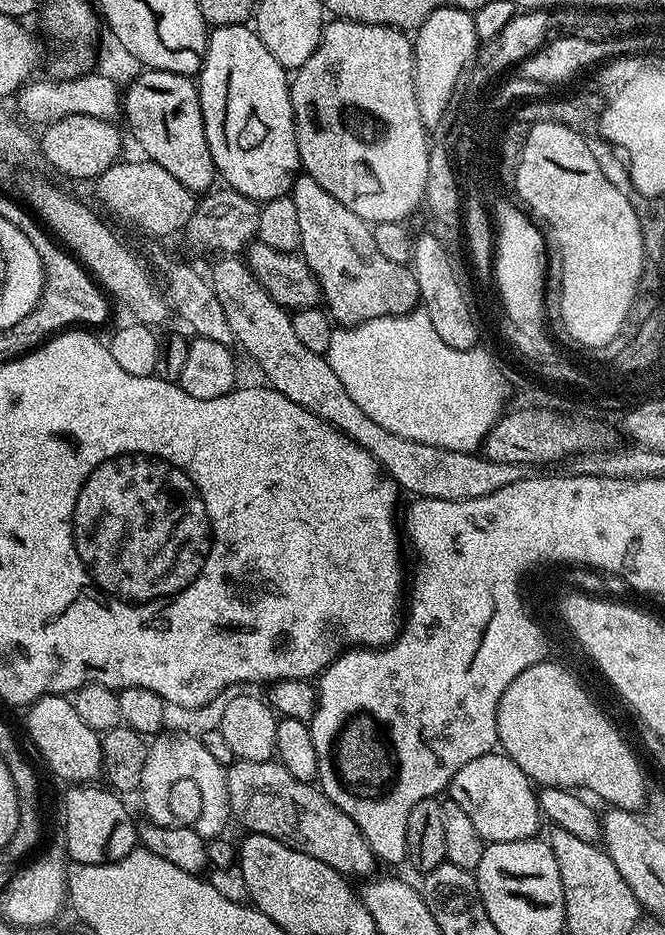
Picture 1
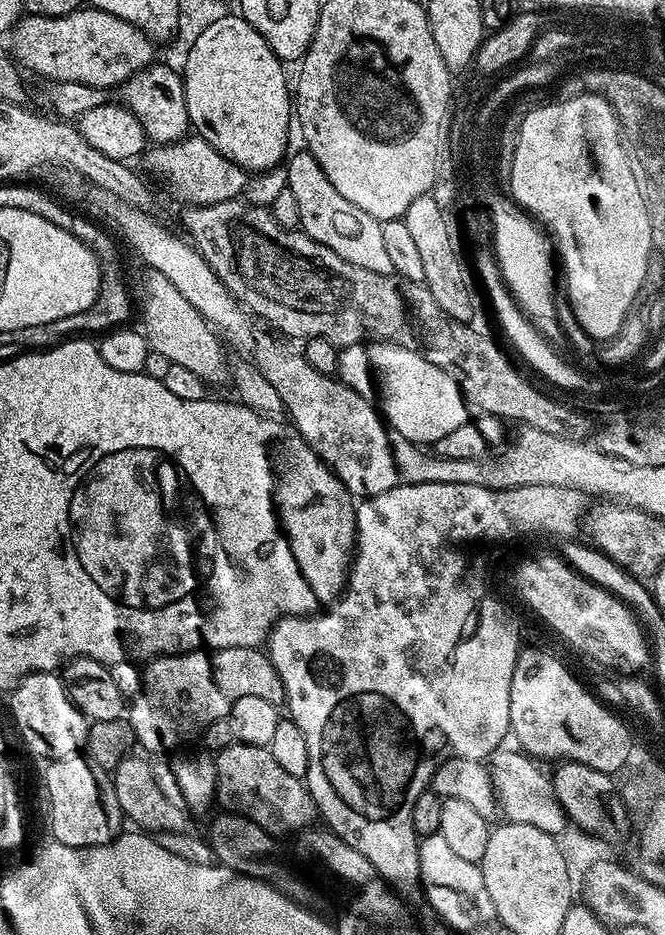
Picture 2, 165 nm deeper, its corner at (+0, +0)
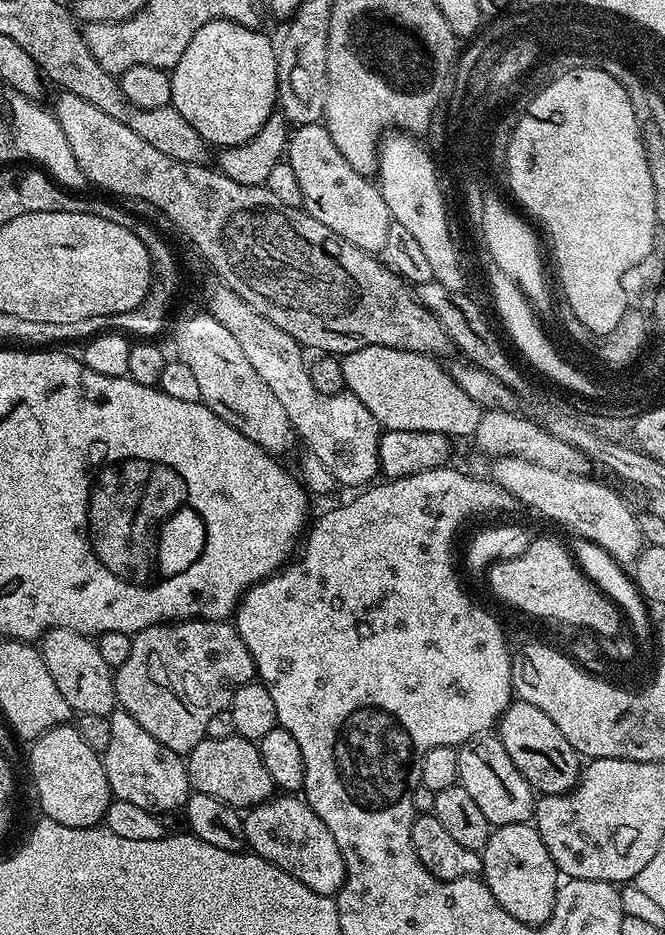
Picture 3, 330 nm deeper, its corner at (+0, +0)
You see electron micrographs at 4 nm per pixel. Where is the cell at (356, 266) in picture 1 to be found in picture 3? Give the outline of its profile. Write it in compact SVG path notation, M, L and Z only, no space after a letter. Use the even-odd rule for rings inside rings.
M323 123L302 125L289 135L286 162L298 178L305 212L364 252L383 253L386 233L394 223L386 198L382 198L379 187L369 177L358 174L342 158L342 150L334 146L334 138L330 138Z

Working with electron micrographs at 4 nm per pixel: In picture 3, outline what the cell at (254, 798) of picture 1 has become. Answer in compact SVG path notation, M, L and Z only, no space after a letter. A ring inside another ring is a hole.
M235 735L230 738L206 738L202 742L198 742L198 746L194 746L192 752L187 753L186 767L188 769L188 783L192 792L201 792L202 794L210 794L210 798L218 798L218 802L226 802L231 808L237 810L247 810L253 808L256 804L261 804L264 800L271 800L274 795L274 785L270 774L266 774L266 766L262 766L262 758L260 757L259 747L253 741Z

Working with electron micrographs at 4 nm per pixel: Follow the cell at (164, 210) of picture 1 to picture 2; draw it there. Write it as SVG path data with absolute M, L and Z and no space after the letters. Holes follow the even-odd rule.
M189 134L183 140L175 140L172 144L152 146L143 153L142 160L156 176L161 176L176 191L176 196L188 206L213 204L235 200L245 195L249 173L242 166L230 162L226 154L218 154L210 142L200 136Z

